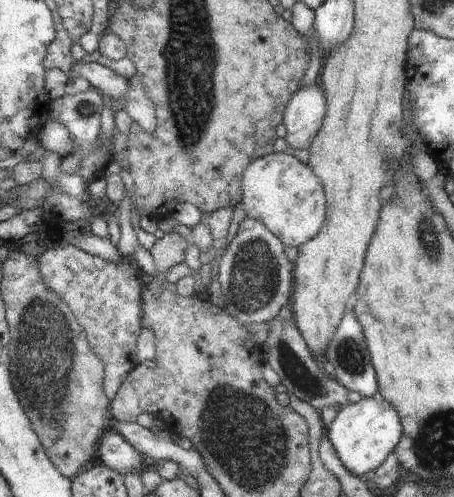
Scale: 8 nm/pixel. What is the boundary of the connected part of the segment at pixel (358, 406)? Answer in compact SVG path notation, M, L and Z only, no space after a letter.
M379 395L362 397L360 402L350 403L346 408L337 411L337 415L325 431L346 470L361 479L366 473L378 470L402 438L400 417L392 408L392 404L388 404Z

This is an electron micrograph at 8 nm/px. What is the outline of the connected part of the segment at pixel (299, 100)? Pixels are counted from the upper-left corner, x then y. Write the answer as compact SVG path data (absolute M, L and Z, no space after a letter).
M320 83L308 84L304 88L298 88L291 96L283 118L283 124L287 130L285 139L288 142L289 151L302 150L302 148L309 149L322 126L325 116L326 92L324 92Z

